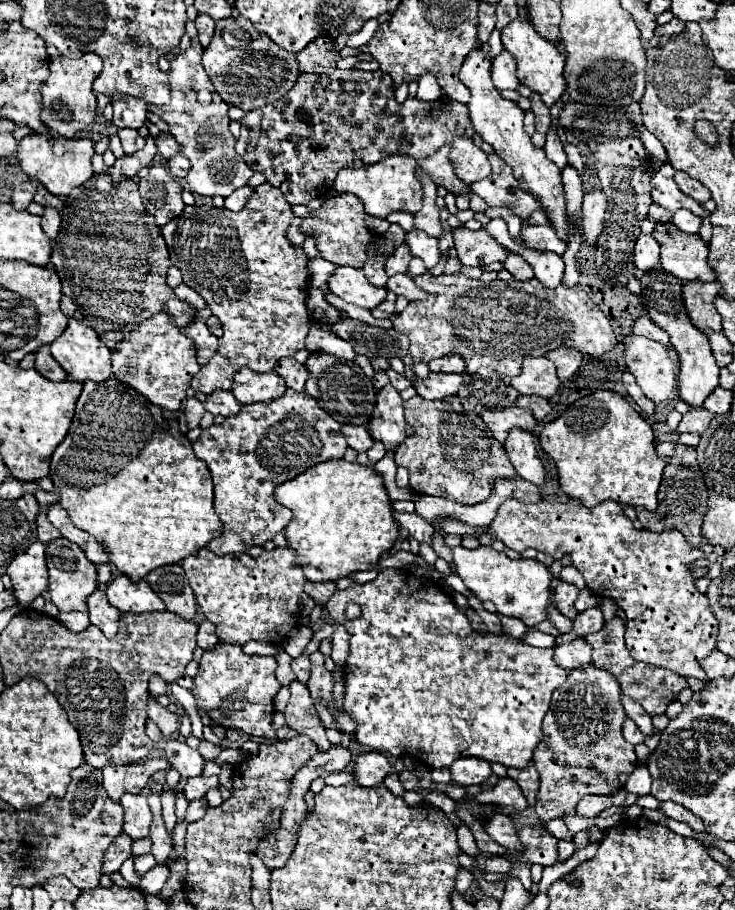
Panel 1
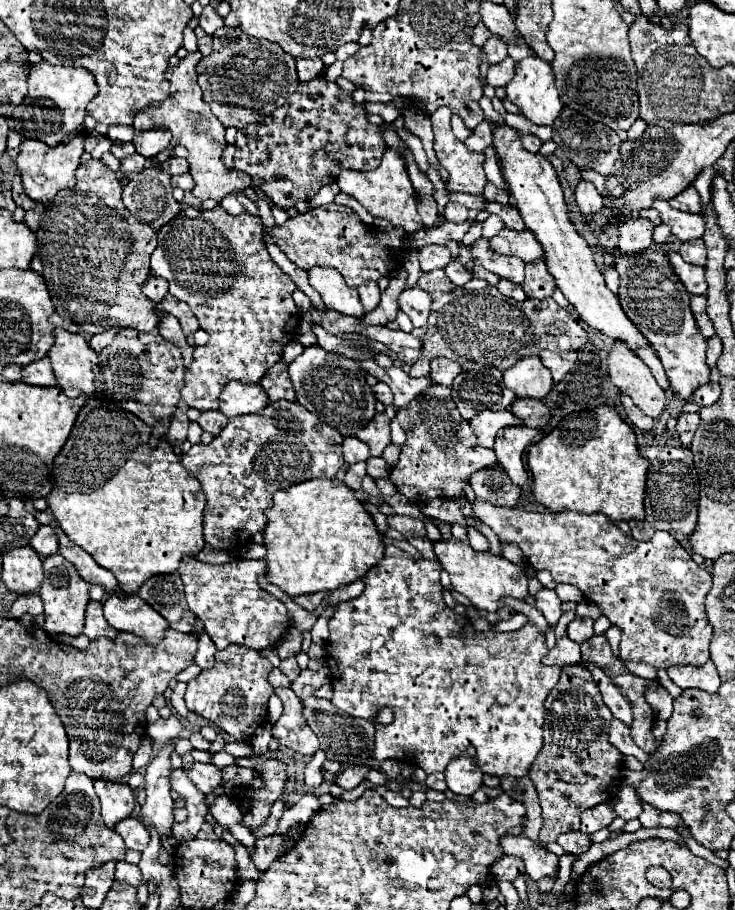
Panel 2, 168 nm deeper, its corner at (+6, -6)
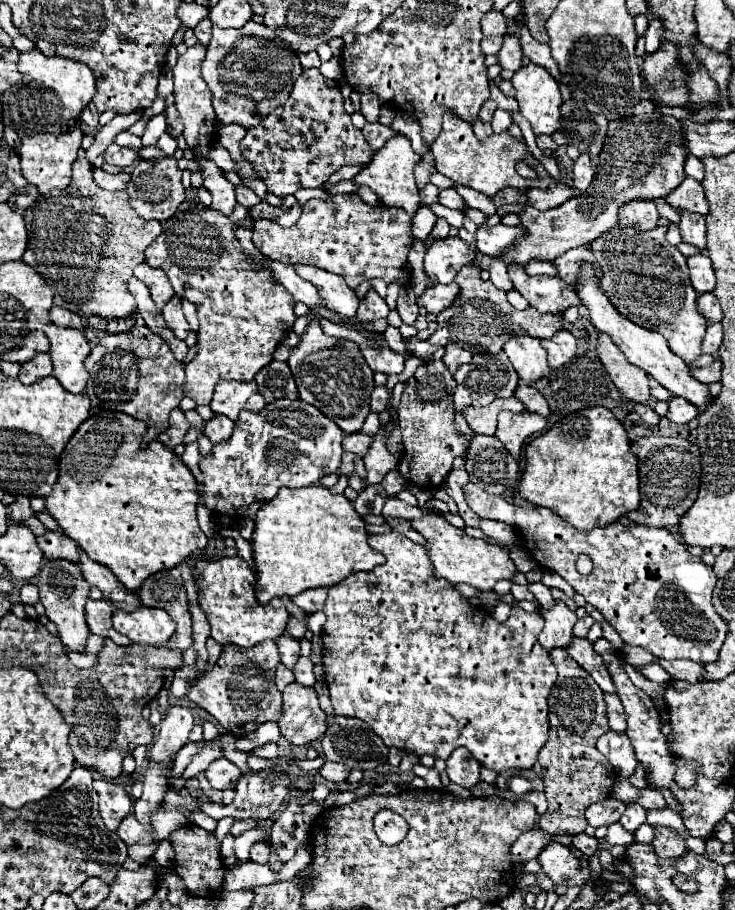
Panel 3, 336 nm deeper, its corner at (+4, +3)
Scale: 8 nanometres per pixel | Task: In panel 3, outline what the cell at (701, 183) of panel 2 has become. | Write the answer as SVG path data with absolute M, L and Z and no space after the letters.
M686 156L686 162L684 162L684 172L686 176L692 176L696 178L698 182L704 178L704 170L702 170L702 162L694 156Z

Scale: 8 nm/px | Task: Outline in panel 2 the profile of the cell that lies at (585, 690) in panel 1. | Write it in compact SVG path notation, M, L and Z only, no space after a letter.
M578 663L562 667L558 685L546 697L544 747L530 767L530 779L538 791L544 825L540 841L550 843L560 833L580 827L580 813L598 803L610 803L614 787L622 783L624 755L608 741L612 713L604 705L590 671Z

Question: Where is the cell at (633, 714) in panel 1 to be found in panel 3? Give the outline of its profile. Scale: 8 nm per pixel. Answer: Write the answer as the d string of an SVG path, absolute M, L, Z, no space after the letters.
M572 638L572 642L566 646L566 652L594 678L594 682L602 688L606 694L614 694L612 678L602 662L602 656L594 652L592 644L584 638Z

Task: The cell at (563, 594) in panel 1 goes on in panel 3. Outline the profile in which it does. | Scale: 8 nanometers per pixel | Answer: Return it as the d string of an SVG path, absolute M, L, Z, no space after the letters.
M536 582L536 584L528 584L528 590L534 594L536 602L540 604L540 608L548 608L548 606L554 606L554 598L550 594L550 588L544 586L542 582Z

